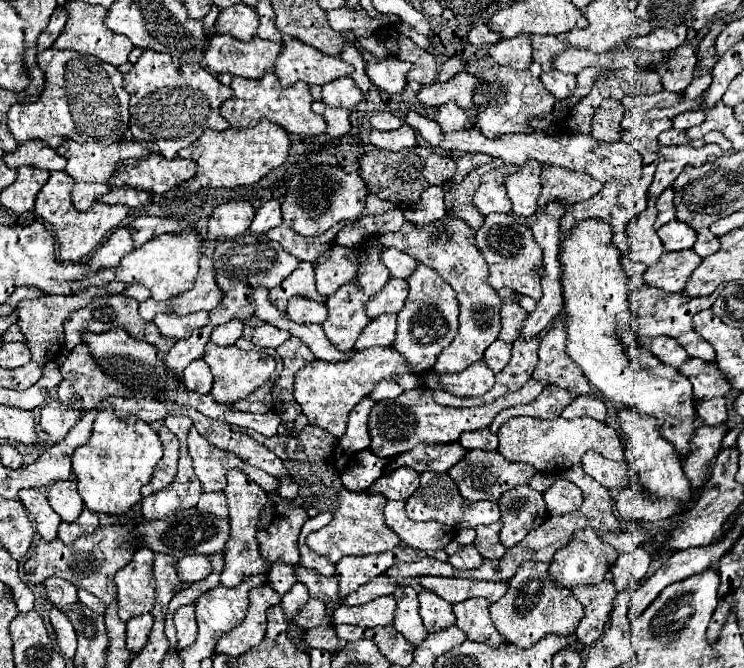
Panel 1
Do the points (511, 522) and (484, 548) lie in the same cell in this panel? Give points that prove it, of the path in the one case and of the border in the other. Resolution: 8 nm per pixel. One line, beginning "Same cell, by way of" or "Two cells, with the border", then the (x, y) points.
Two cells, with the border (500, 521), (502, 521), (502, 529), (499, 533), (499, 539), (500, 542), (507, 549)

